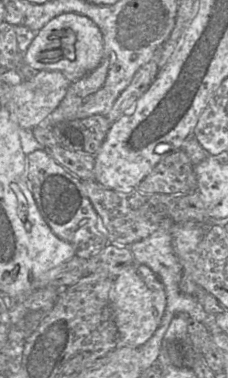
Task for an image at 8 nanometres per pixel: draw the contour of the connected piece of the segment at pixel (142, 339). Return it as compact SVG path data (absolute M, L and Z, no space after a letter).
M135 263L114 278L110 303L120 345L140 348L155 333L166 308L166 292L158 277L146 265Z

